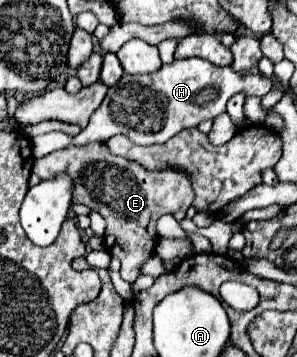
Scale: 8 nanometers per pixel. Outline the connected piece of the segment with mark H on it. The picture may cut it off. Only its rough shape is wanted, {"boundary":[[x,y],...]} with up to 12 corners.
{"boundary":[[201,58],[123,74],[89,126],[31,138],[41,158],[67,142],[123,134],[163,144],[223,114],[233,94],[265,96],[271,78]]}

